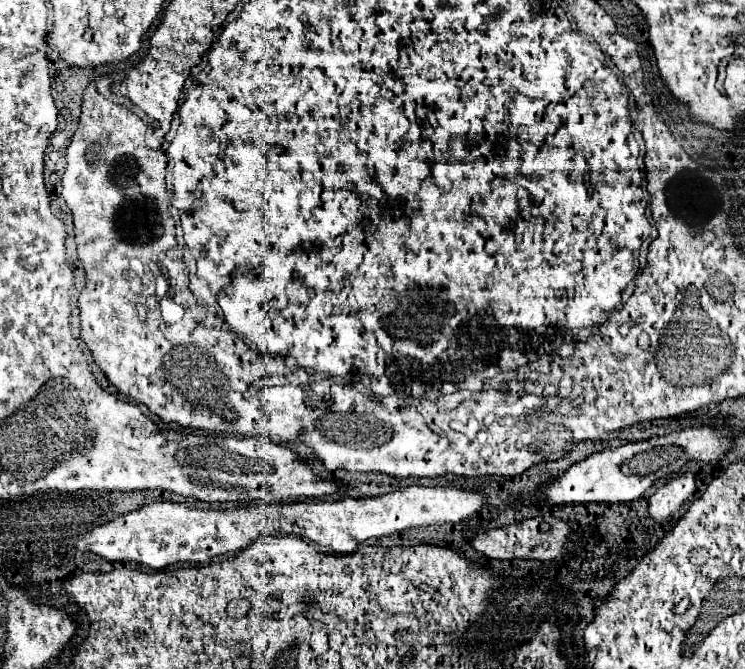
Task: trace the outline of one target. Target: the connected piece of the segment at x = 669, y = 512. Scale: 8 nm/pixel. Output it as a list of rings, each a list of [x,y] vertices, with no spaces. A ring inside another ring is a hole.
[[[684,471],[674,475],[674,479],[670,479],[670,483],[658,487],[658,491],[652,495],[650,499],[650,515],[656,521],[666,521],[668,517],[672,517],[688,499],[688,495],[692,495],[696,491],[696,473],[692,471]]]

